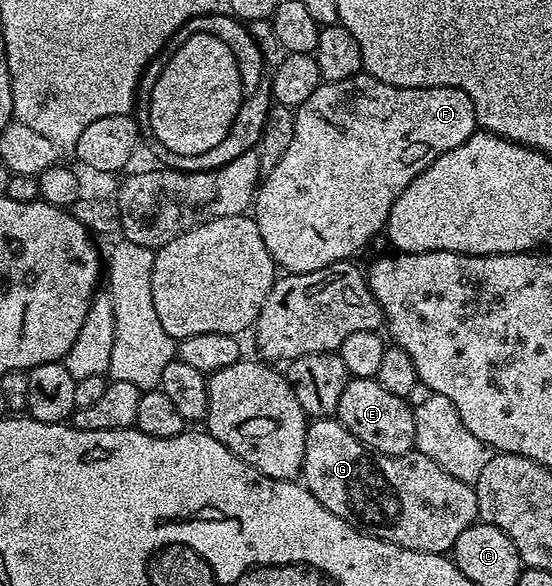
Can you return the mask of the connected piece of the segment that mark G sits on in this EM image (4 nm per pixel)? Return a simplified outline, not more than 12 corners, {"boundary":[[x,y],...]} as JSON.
{"boundary":[[308,424],[300,478],[323,509],[445,555],[477,493],[416,449],[378,455]]}

